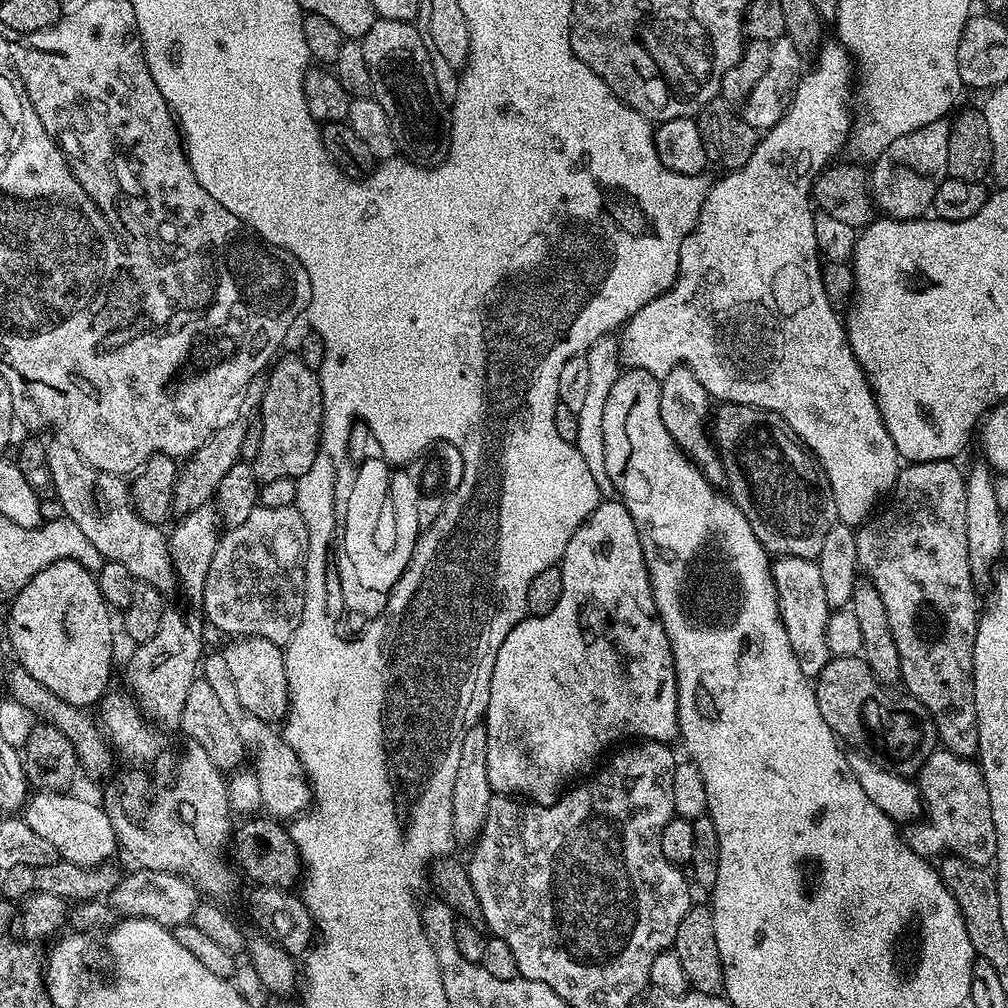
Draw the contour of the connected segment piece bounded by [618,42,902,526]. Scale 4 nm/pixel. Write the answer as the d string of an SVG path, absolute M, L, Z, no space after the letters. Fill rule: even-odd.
M826 44L815 53L816 68L809 72L807 69L801 75L784 117L763 133L754 154L750 154L750 162L724 174L728 176L709 187L698 222L682 242L680 274L675 284L630 317L619 333L618 343L619 357L628 368L641 368L660 378L666 371L665 356L669 365L689 368L709 397L716 399L717 396L717 401L729 404L765 408L781 416L791 426L796 439L819 460L832 487L839 523L860 526L873 515L876 499L887 497L896 487L902 457L880 417L876 395L848 345L845 325L841 317L840 320L836 317L837 309L823 289L822 257L814 234L816 216L810 207L812 182L836 158L831 156L838 155L847 140L849 143L854 128L854 119L848 113L848 103L854 100L854 61L843 44ZM720 280L732 280L732 288L744 292L744 300L748 300L752 312L756 312L752 320L740 320L740 316L748 316L748 312L740 312L740 300L732 296L732 324L744 324L744 336L732 332L732 344L724 344L720 332L716 332L716 320L728 316L728 312L720 312L720 308L724 308L724 304L720 304L720 300L724 300L724 296L720 296ZM664 304L668 307L668 324L672 327L665 352ZM748 344L760 344L760 368L748 368L748 364L744 364L748 356L756 356L756 348L748 352Z

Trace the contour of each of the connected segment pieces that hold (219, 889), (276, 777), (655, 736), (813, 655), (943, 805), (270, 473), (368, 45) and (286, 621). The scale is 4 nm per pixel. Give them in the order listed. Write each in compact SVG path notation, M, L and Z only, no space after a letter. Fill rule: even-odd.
M115 690L109 691L102 701L102 709L104 708L104 724L106 729L107 739L110 741L111 747L114 749L115 759L120 760L120 769L116 773L111 773L112 781L104 788L104 800L102 799L102 807L104 812L110 818L110 822L114 826L114 834L116 835L116 843L121 849L128 851L128 856L132 860L137 860L141 869L148 869L150 871L164 871L173 872L174 875L183 876L185 879L192 881L196 888L199 889L205 897L220 898L216 896L224 896L227 892L232 892L236 888L236 872L223 860L220 855L224 851L229 851L230 841L232 836L232 819L233 813L228 806L228 786L226 783L225 773L221 772L219 768L214 766L214 762L210 762L210 757L206 755L206 750L202 750L202 746L198 746L198 742L187 738L179 738L175 740L175 735L169 734L167 731L161 730L159 727L153 726L147 719L142 718L142 713L134 703L131 695L125 694L123 696L120 692Z
M236 708L236 712L230 714L230 722L234 722L234 730L238 730L238 738L242 738L245 749L256 759L254 771L260 787L260 803L273 817L295 818L311 805L312 786L308 783L308 777L304 775L304 767L294 754L288 741L279 731L276 732L271 723L259 720L254 714L250 714L244 708Z
M608 498L587 516L582 522L582 526L578 526L578 530L570 538L570 542L564 551L564 558L560 561L560 573L562 574L562 598L558 598L558 606L554 606L554 610L550 610L550 614L545 616L528 616L520 621L518 626L514 626L514 630L510 630L510 634L506 634L506 642L502 642L502 650L498 650L498 658L494 662L494 674L490 678L490 698L488 699L488 711L486 713L486 727L489 736L489 749L486 753L486 769L489 770L489 782L492 787L493 793L496 794L519 794L521 797L527 798L529 801L538 804L555 804L558 797L565 791L566 786L571 785L579 772L587 773L592 763L607 750L611 744L619 745L620 739L623 736L636 736L632 738L639 738L644 742L672 742L677 739L680 723L678 722L678 694L676 693L676 663L672 657L672 647L668 641L668 635L664 629L664 623L660 621L659 616L656 614L656 602L652 597L652 582L648 577L648 567L644 561L644 551L642 550L642 542L638 538L638 530L634 526L634 518L626 510L626 506L619 499Z
M782 556L772 564L772 585L776 587L776 601L780 607L780 621L786 626L786 634L790 638L790 646L802 666L802 674L815 678L822 674L828 664L830 653L826 646L826 626L830 609L826 602L826 593L822 590L822 574L818 574L815 560L803 560L797 556Z
M937 750L921 766L918 787L928 821L918 825L910 839L914 851L925 858L947 854L971 864L983 865L984 852L993 851L994 833L991 823L986 822L984 774L979 763L967 756L955 756L950 751Z
M281 355L271 365L271 388L263 399L265 424L264 442L258 446L257 456L250 461L252 473L261 485L274 482L275 479L290 479L306 474L314 465L314 458L320 443L316 440L316 431L320 433L320 401L322 392L320 377L308 368L299 356Z
M377 18L374 26L370 26L370 30L362 37L362 43L366 62L370 66L372 96L380 103L382 110L386 110L386 118L390 118L394 138L403 155L420 168L438 168L448 156L448 144L452 140L452 122L447 115L440 116L442 101L438 86L434 82L432 52L421 29L407 20Z
M257 506L238 526L228 528L216 543L210 574L206 574L202 607L208 620L220 632L229 632L232 638L257 636L275 644L286 646L302 622L304 601L304 559L308 549L306 522L295 506L268 509Z

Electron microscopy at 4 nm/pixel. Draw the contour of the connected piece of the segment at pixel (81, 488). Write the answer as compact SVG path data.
M54 442L48 444L48 461L50 462L50 474L56 487L55 499L60 500L64 507L63 515L74 522L94 542L94 547L100 551L105 560L122 562L126 570L136 581L142 584L149 584L159 590L159 592L171 593L174 588L174 577L172 574L172 559L168 553L168 536L163 527L146 522L136 513L136 507L132 504L132 493L127 483L123 484L121 477L115 472L103 472L94 466L84 462L82 454L74 450L67 442Z

